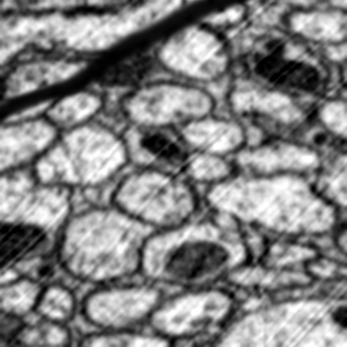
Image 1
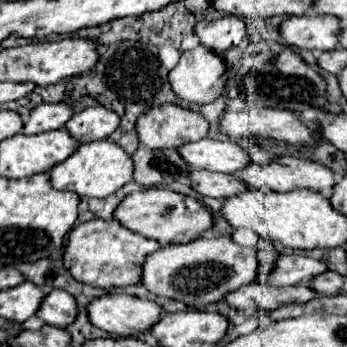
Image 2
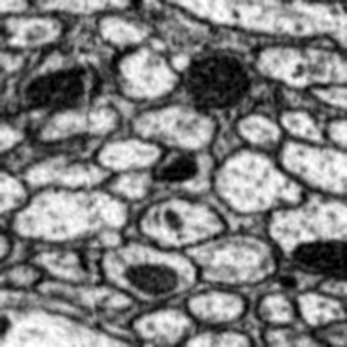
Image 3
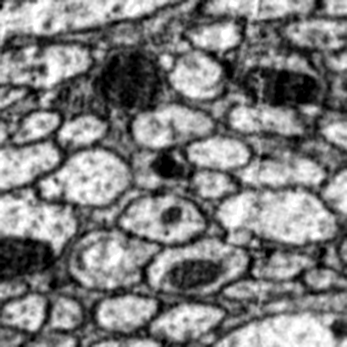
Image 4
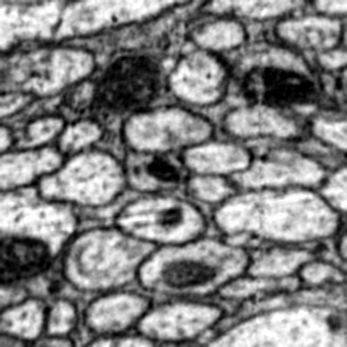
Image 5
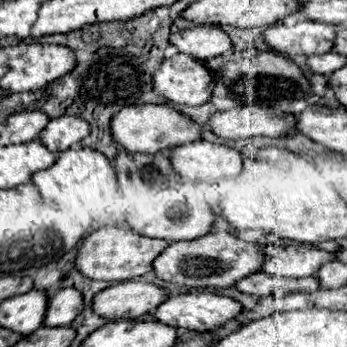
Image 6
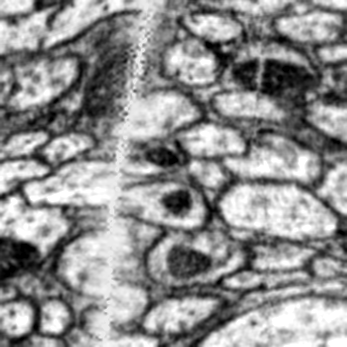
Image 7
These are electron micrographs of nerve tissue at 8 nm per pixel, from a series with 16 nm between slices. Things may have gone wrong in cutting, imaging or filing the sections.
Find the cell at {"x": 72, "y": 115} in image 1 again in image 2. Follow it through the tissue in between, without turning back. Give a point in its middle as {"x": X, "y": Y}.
{"x": 93, "y": 125}

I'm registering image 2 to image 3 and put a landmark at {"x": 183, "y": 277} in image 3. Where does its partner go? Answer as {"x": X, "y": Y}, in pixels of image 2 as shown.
{"x": 159, "y": 278}

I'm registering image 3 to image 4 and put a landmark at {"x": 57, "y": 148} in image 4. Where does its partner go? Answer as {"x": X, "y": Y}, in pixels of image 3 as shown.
{"x": 283, "y": 149}

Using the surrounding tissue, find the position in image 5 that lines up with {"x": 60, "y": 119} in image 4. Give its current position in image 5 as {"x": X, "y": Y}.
{"x": 64, "y": 124}

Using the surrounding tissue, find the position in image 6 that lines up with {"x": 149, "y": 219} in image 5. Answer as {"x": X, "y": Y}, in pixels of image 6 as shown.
{"x": 159, "y": 215}

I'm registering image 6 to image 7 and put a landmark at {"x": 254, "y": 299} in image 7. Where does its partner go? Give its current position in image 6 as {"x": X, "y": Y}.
{"x": 265, "y": 307}

